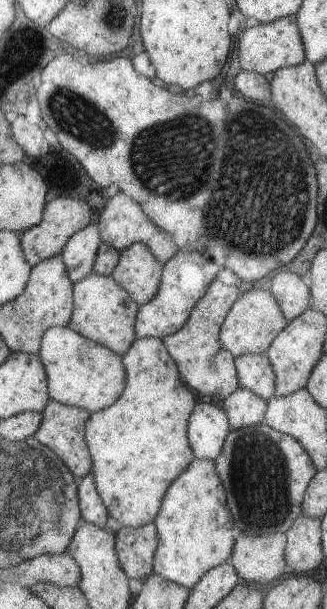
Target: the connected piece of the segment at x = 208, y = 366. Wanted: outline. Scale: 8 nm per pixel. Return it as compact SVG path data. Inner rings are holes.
M214 279L207 292L195 303L186 323L178 331L161 338L183 382L200 395L225 398L240 387L233 355L222 347L219 340L221 323L239 294L237 285L226 285Z

